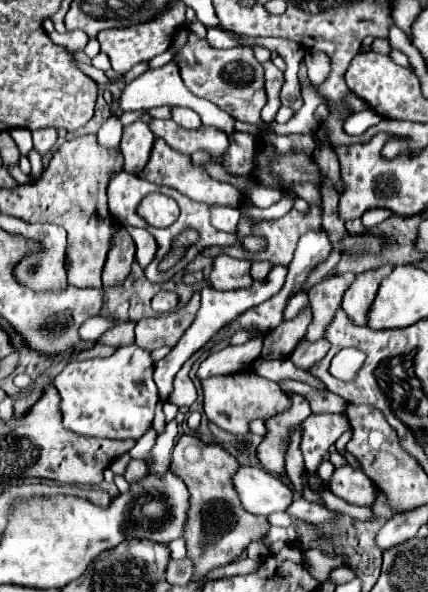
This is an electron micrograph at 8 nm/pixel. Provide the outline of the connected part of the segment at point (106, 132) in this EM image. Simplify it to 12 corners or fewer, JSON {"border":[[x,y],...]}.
{"border":[[111,114],[97,132],[105,148],[119,146],[123,124]]}

